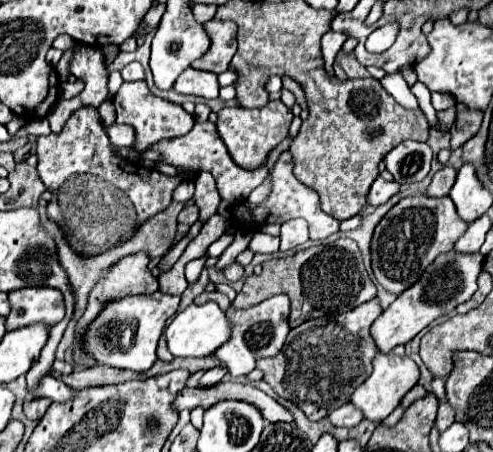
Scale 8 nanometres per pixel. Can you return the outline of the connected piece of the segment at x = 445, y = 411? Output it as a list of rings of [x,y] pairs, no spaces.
[[[441,402],[441,404],[439,404],[439,412],[437,412],[437,420],[435,420],[435,428],[437,428],[439,432],[447,430],[447,428],[453,424],[453,416],[455,416],[453,408],[451,408],[447,402]]]

